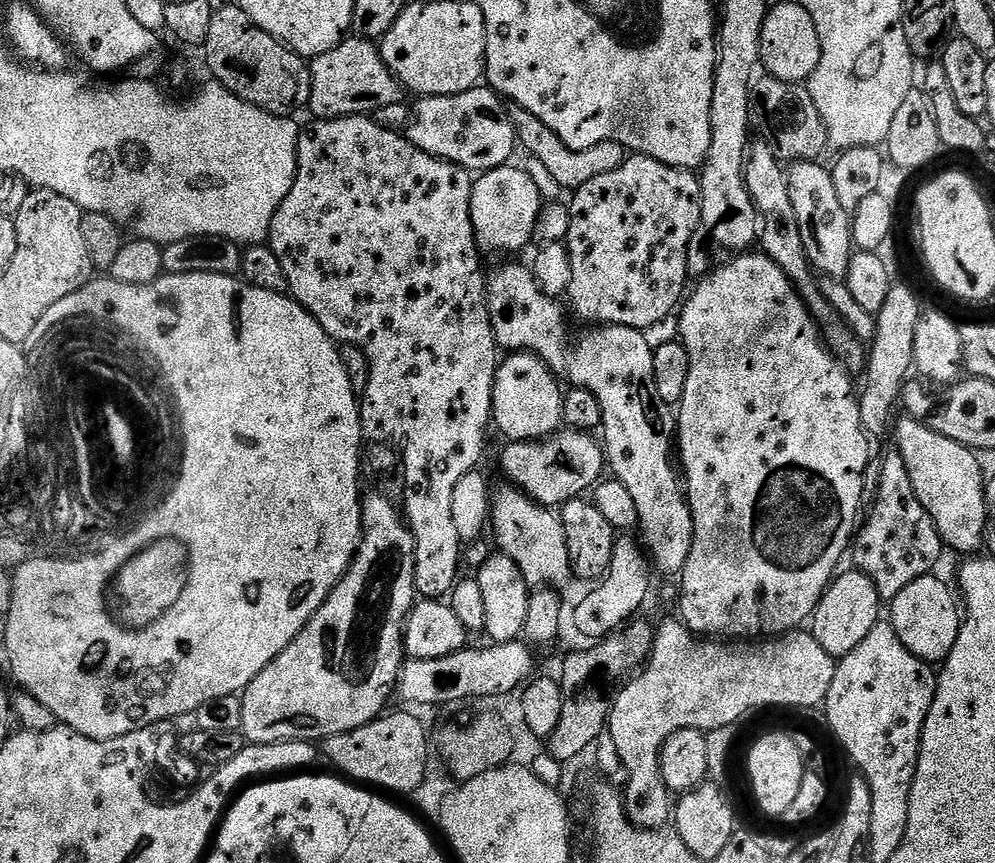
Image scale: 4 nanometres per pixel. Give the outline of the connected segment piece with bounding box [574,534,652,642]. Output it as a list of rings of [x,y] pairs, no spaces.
[[[622,534],[617,537],[614,558],[611,559],[611,566],[608,568],[607,575],[596,586],[598,588],[590,591],[574,610],[574,626],[580,635],[590,638],[589,641],[598,642],[629,623],[639,613],[637,611],[643,606],[650,592],[650,582],[652,580],[650,576],[650,574],[652,575],[651,559],[639,539],[635,535],[633,536],[632,534]]]

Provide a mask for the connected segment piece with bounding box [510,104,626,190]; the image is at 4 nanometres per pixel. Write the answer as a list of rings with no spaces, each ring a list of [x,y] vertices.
[[[512,104],[510,111],[519,147],[523,151],[525,148],[528,156],[538,158],[538,162],[546,166],[546,171],[553,176],[554,182],[558,182],[561,190],[575,190],[586,186],[586,182],[599,178],[601,174],[618,170],[618,166],[622,166],[626,158],[626,150],[618,142],[598,142],[598,146],[590,146],[586,150],[570,150],[570,146],[566,146],[566,142],[562,142],[562,138],[558,138],[558,134],[554,134],[554,130],[550,130],[550,126],[542,122],[542,118],[530,114],[530,110]]]

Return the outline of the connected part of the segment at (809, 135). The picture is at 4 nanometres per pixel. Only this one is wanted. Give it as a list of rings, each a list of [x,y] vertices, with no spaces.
[[[764,74],[751,85],[751,90],[750,108],[755,131],[760,131],[759,135],[774,150],[778,159],[781,162],[819,161],[824,148],[829,147],[828,131],[822,122],[822,114],[818,114],[818,106],[814,106],[814,98],[810,98],[807,87],[804,84],[782,82],[778,78]]]

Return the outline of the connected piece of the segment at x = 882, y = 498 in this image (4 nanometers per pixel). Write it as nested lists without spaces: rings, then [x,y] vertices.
[[[889,452],[889,456],[882,459],[878,490],[870,500],[872,509],[869,512],[867,509],[862,525],[855,533],[852,548],[855,569],[870,577],[881,599],[886,602],[892,601],[910,582],[929,575],[945,551],[934,518],[926,514],[926,506],[922,506],[918,494],[914,494],[914,482],[910,482],[906,462],[902,462],[899,452]]]

